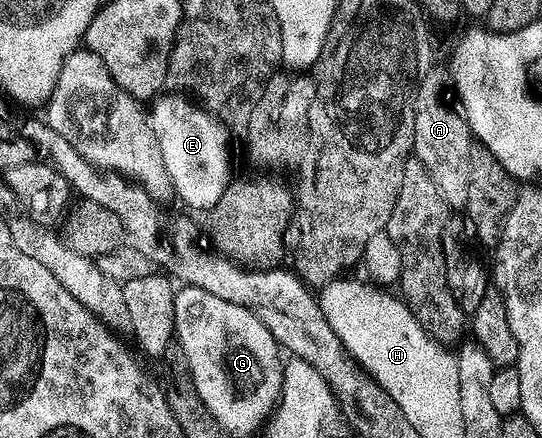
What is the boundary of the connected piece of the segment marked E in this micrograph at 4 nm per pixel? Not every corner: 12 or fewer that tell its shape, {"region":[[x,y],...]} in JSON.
{"region":[[177,92],[149,123],[172,193],[207,212],[231,181],[229,131]]}

